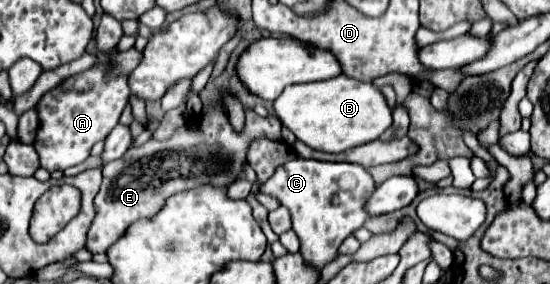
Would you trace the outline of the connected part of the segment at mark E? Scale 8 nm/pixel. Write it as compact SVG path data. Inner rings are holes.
M212 109L208 115L200 117L200 127L202 133L192 133L186 127L180 127L168 141L154 141L150 139L148 143L140 145L140 147L130 147L126 151L126 155L122 155L120 159L108 163L102 169L102 187L94 199L94 207L96 207L96 217L92 221L92 227L88 231L86 237L86 249L90 253L104 253L112 243L118 241L118 237L126 231L126 227L130 227L130 223L142 219L142 217L150 217L158 213L158 207L162 207L162 203L182 191L182 189L190 189L190 187L198 187L202 183L212 183L212 185L230 185L236 177L242 175L242 163L246 161L246 143L250 143L250 139L282 139L280 135L280 119L276 117L258 117L254 111L246 111L246 127L242 133L236 133L228 121L228 117L224 113L220 113L218 109Z

